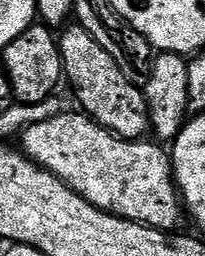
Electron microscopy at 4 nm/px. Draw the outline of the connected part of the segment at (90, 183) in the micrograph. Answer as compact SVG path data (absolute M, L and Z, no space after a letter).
M71 110L25 128L22 140L22 151L29 160L53 172L96 208L160 232L175 233L179 229L182 201L172 175L172 157L160 149L163 147L159 143L124 140L83 114L75 116Z

